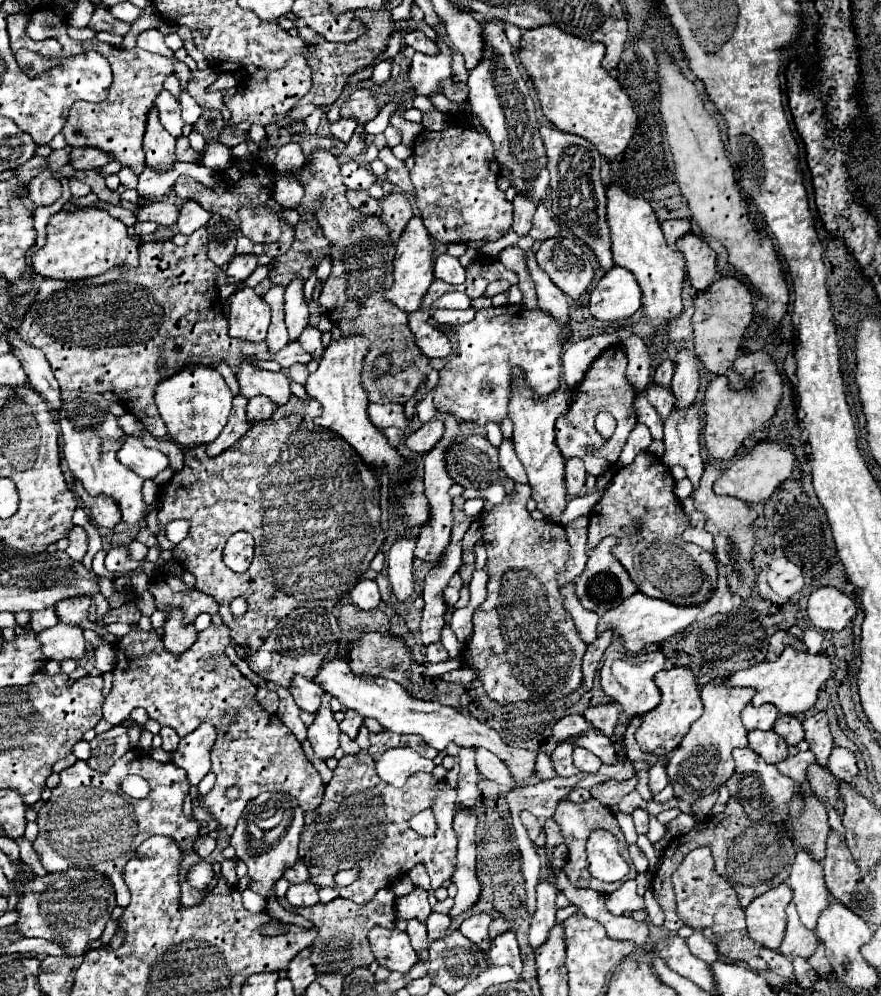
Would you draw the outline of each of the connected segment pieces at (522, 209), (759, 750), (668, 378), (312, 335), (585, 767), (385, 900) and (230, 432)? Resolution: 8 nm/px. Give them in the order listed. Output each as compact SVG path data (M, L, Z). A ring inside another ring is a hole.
M517 193L515 199L513 199L513 207L515 207L515 213L513 213L515 221L513 221L513 227L511 227L511 229L513 229L517 235L523 237L523 235L529 233L531 219L533 219L533 211L535 211L535 203L533 203L529 197Z
M749 731L749 747L767 763L779 763L789 757L787 743L775 731Z
M669 359L665 360L653 373L653 383L661 387L671 387L673 379L674 364Z
M305 327L305 331L301 333L301 337L299 337L299 343L301 343L301 347L307 351L307 353L311 353L313 357L321 357L323 355L323 351L325 351L325 347L323 347L323 343L321 343L321 331L319 329L315 329L315 327Z
M575 747L575 751L573 751L573 763L575 763L575 767L579 771L591 771L591 773L599 771L599 767L603 765L601 759L597 759L591 751L587 751L583 747Z
M381 889L375 899L367 905L357 905L349 899L335 899L331 903L317 903L313 907L299 907L295 909L299 911L303 917L307 917L309 921L315 923L317 927L317 939L313 941L313 951L311 951L311 963L315 967L315 973L317 975L325 975L325 973L341 973L341 975L347 975L353 967L369 967L373 963L373 953L371 953L371 947L369 947L369 941L367 941L367 933L375 927L375 925L381 925L385 929L395 929L395 893L391 889Z
M243 395L233 397L233 409L229 415L229 423L223 427L221 435L213 443L207 445L209 457L221 455L221 451L227 451L229 447L233 447L233 443L237 443L237 439L241 439L245 435L245 431L249 429L249 421L245 417L245 407L247 407L247 399Z

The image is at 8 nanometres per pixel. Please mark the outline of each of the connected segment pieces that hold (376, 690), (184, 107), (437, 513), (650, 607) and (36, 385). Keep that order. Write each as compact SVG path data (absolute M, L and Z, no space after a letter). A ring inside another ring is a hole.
M335 659L325 663L315 681L333 697L337 697L341 701L343 707L357 711L361 717L373 717L377 719L385 729L393 731L393 733L417 733L425 739L427 745L435 747L437 751L443 751L449 743L455 743L457 747L485 747L491 753L495 753L501 761L507 763L509 771L513 773L515 785L521 787L529 781L533 781L535 777L535 761L537 761L537 753L535 751L527 751L527 749L517 749L517 747L509 747L501 741L499 733L493 731L491 727L479 723L473 715L463 715L453 707L445 707L439 703L429 703L429 701L421 701L421 699L413 699L399 683L389 681L389 679L377 679L377 677L359 677L355 675L345 659Z
M181 93L179 103L181 103L181 111L183 111L183 121L189 125L197 123L197 119L203 115L203 109L195 103L195 99L189 93Z
M447 415L445 419L445 435L443 439L437 443L437 447L433 451L429 451L425 455L425 495L429 499L431 505L431 519L425 527L421 527L419 531L419 539L417 539L417 547L415 547L415 557L423 559L427 563L441 563L445 549L451 541L451 527L453 527L453 515L451 515L451 497L449 497L449 487L453 485L453 479L449 479L449 473L445 469L445 449L449 447L451 441L455 441L459 437L459 425L457 419L453 415Z
M637 591L635 595L625 599L619 607L613 607L611 611L601 615L599 625L597 625L597 635L601 635L607 629L617 631L621 641L623 641L623 647L629 653L639 653L645 645L661 643L663 639L667 639L667 637L675 635L677 631L683 631L685 627L689 627L697 619L697 615L701 613L703 607L705 605L679 607L679 605L671 605L667 601L661 601L661 599L651 599L651 597L647 597L647 595Z
M9 329L7 333L7 341L11 345L11 353L21 361L23 369L29 375L29 383L35 391L41 393L41 397L51 405L51 407L63 407L61 401L61 391L57 385L57 379L53 377L53 371L43 355L41 349L25 343L23 339L19 339L15 329Z

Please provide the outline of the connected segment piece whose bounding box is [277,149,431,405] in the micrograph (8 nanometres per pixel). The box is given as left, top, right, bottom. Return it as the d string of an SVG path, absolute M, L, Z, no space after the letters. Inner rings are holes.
M315 149L311 157L295 171L277 173L277 177L293 175L305 189L301 205L309 211L325 237L333 245L331 263L333 271L323 285L323 293L319 295L319 303L327 307L329 319L341 329L343 337L363 335L371 341L371 349L365 357L363 367L363 385L369 391L371 403L399 403L405 405L417 391L417 387L427 379L431 371L429 357L425 357L415 345L415 337L407 325L409 315L399 311L393 303L385 299L385 291L393 285L393 255L395 245L389 239L387 227L379 217L359 219L357 211L353 211L347 203L339 161L327 149ZM317 199L323 199L323 205L317 207ZM379 355L389 355L391 369L387 373L373 371L373 363Z

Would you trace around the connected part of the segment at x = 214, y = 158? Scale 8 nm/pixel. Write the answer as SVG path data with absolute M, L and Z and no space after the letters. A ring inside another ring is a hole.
M209 139L205 153L203 153L203 165L213 171L225 171L229 167L229 161L233 161L231 149L217 143L215 139Z

